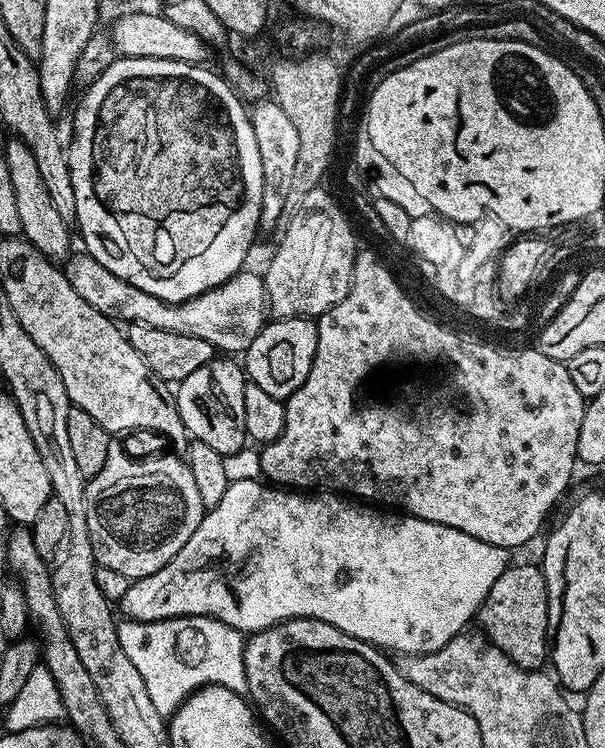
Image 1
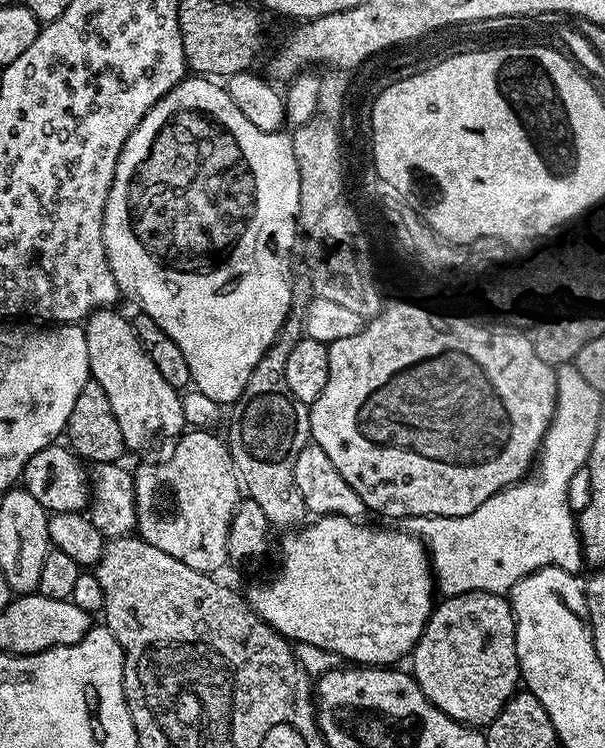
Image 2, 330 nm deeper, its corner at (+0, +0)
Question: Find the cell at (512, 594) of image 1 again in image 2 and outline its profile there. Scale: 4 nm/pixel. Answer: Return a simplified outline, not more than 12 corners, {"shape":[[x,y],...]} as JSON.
{"shape":[[499,592],[441,599],[410,653],[438,710],[489,725],[522,680]]}

